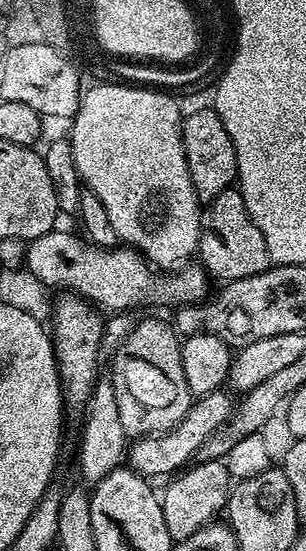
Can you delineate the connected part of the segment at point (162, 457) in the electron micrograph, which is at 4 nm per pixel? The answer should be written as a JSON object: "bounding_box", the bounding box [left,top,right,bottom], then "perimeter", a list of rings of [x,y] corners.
{"bounding_box":[125,390,233,478],"perimeter":[[[223,390],[198,397],[185,414],[185,418],[177,422],[177,426],[173,426],[167,432],[159,433],[158,436],[138,437],[125,453],[126,463],[144,478],[152,478],[151,476],[167,478],[188,467],[198,457],[199,447],[231,417],[233,400],[230,398],[232,399]]]}

